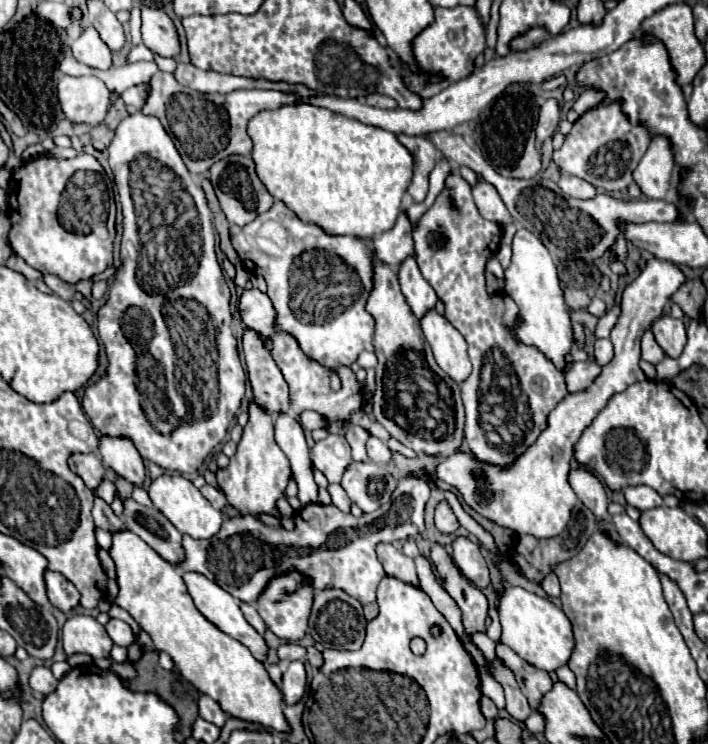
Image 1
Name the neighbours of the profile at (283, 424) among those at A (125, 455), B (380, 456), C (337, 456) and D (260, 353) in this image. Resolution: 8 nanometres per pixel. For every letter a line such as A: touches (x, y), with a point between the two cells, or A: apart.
A: apart
B: apart
C: touches (311, 459)
D: touches (281, 413)

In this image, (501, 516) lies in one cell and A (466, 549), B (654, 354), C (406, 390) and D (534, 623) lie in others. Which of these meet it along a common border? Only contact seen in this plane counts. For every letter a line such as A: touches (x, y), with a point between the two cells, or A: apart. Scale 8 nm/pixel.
A: apart
B: touches (640, 341)
C: touches (450, 453)
D: apart

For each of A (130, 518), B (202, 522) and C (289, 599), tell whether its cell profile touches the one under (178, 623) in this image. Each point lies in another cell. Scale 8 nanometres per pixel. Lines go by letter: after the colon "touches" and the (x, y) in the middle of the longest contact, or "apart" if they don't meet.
A: touches (150, 546)
B: apart
C: apart

